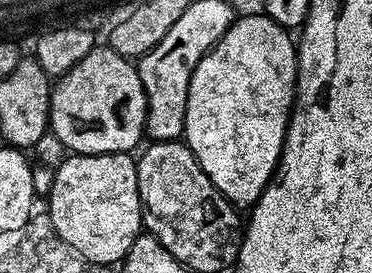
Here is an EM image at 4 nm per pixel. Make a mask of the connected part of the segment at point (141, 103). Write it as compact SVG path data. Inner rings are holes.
M97 46L65 74L55 81L48 111L50 132L58 137L69 153L97 156L111 152L133 151L132 147L145 139L144 123L148 117L148 99L142 86L140 69L129 57L107 46Z

